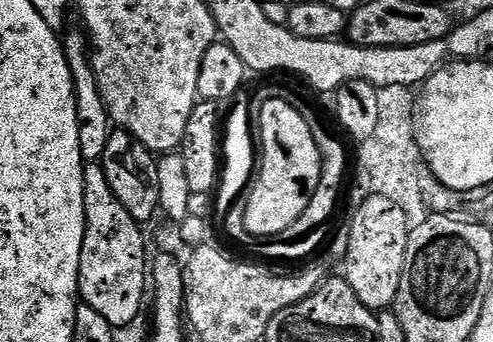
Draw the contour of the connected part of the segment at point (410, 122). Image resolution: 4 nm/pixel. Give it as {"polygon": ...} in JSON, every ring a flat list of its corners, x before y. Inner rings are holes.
{"polygon":[[408,86,384,88,378,91,380,100,380,120,376,123,376,132,367,142,361,143,358,150,358,182,362,185,362,194,383,194,394,199,401,206,412,210,422,206,424,187,420,184,424,155,418,146,418,127,416,114,406,110,402,102,410,102,415,91]]}

